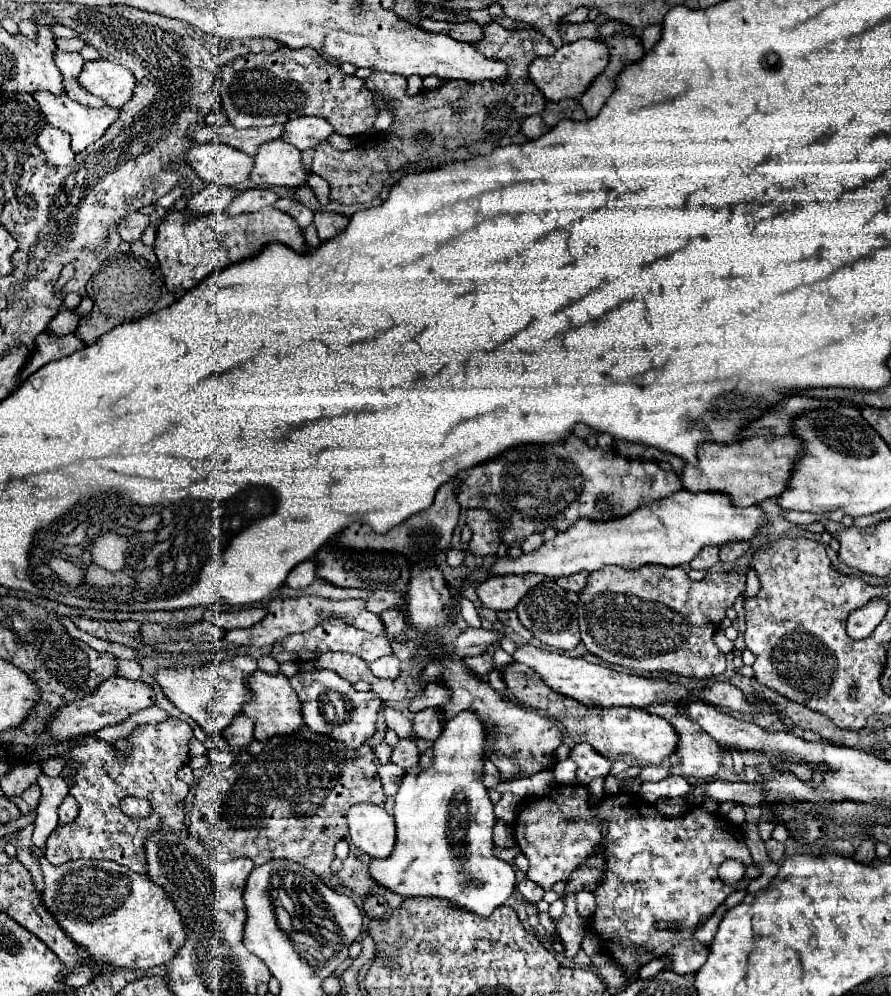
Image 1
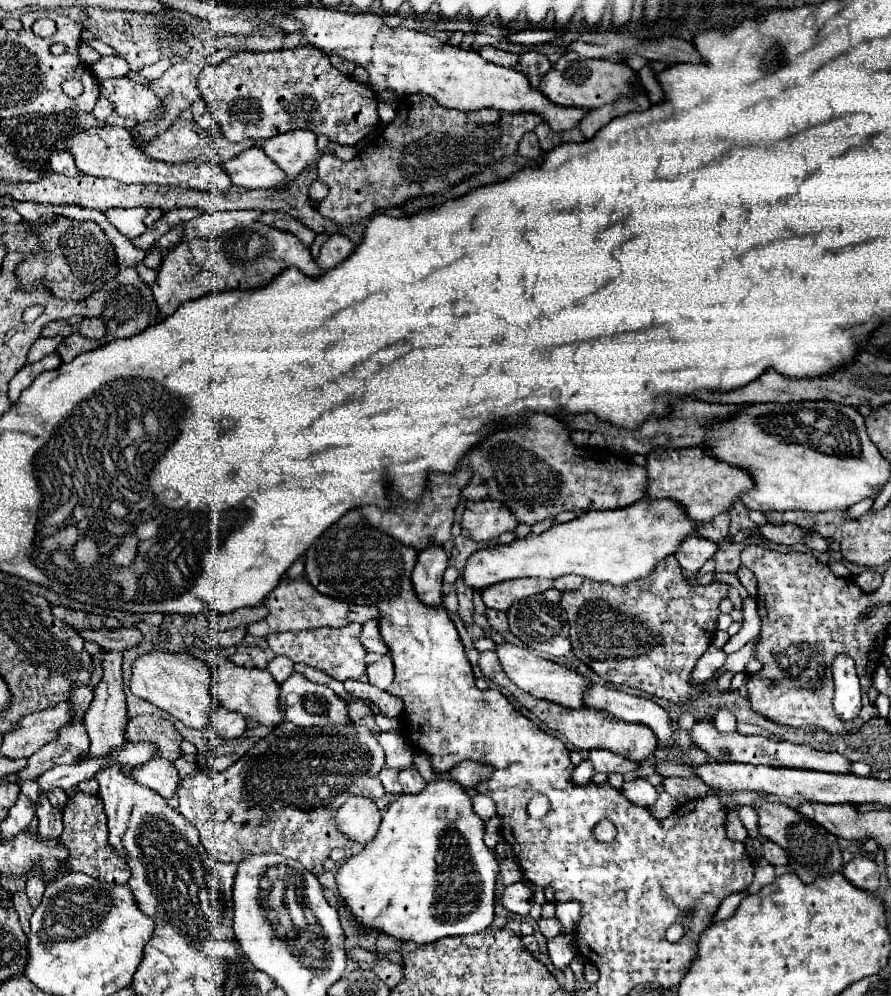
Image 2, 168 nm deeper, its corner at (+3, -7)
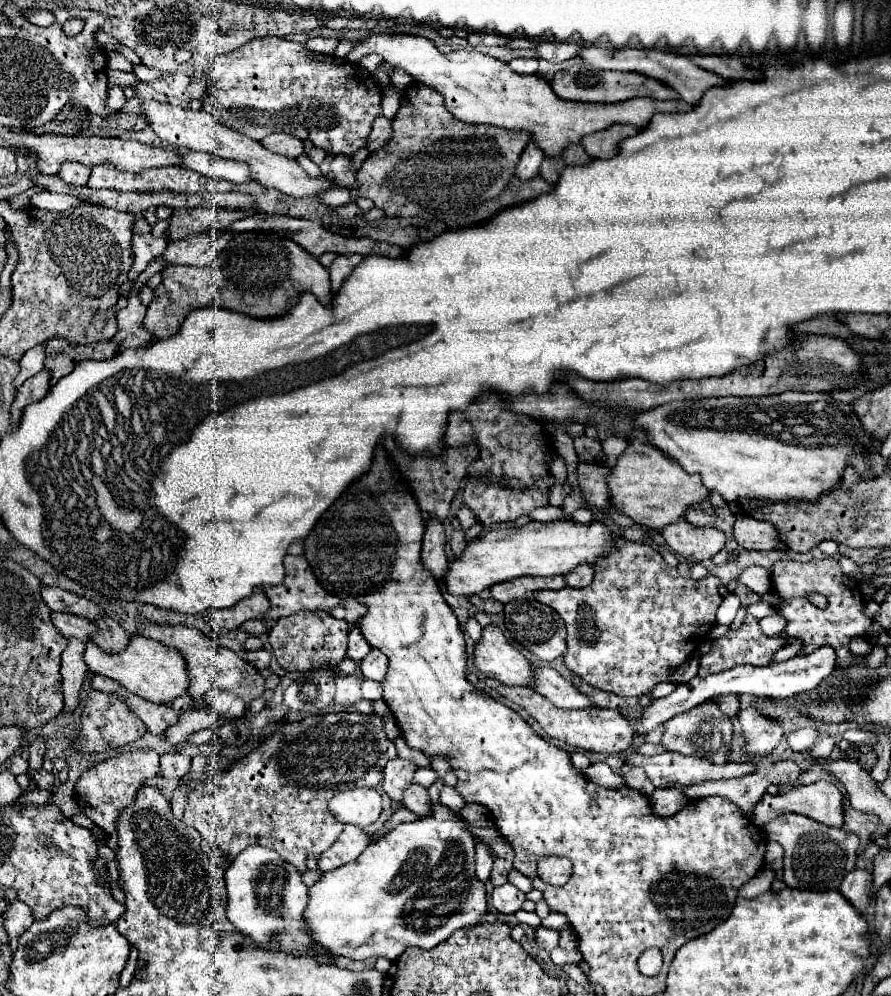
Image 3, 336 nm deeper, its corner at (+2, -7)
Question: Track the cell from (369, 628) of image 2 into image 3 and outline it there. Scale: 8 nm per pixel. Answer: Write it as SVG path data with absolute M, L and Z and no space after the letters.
M354 627L350 631L350 637L348 637L348 657L350 659L364 659L368 653L370 653L370 643L364 639L364 635L360 633L360 627Z

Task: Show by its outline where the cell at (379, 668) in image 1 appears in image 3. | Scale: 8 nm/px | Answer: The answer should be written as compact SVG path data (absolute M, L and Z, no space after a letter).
M372 649L360 663L362 677L372 681L382 681L388 671L388 657L380 649Z

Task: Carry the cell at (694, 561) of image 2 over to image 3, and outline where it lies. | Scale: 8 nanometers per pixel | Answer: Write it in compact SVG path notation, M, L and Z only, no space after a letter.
M678 521L660 533L668 547L688 563L706 561L724 547L724 533L716 527L694 527L688 521Z

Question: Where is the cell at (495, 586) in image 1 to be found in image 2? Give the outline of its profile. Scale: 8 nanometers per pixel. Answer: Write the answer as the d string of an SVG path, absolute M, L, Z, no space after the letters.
M511 579L487 587L483 591L483 603L497 611L507 611L513 601L519 601L533 593L543 593L549 587L553 587L551 579Z

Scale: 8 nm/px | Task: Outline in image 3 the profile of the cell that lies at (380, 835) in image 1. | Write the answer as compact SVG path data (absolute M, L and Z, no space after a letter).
M348 789L334 795L328 807L340 823L368 829L382 813L382 797L378 789Z

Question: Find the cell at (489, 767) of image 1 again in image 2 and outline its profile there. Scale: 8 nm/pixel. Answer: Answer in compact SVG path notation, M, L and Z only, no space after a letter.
M463 761L449 771L449 777L453 777L453 781L457 781L467 791L475 791L477 783L485 781L485 777L489 779L489 775L491 775L489 765L479 765L475 761Z

